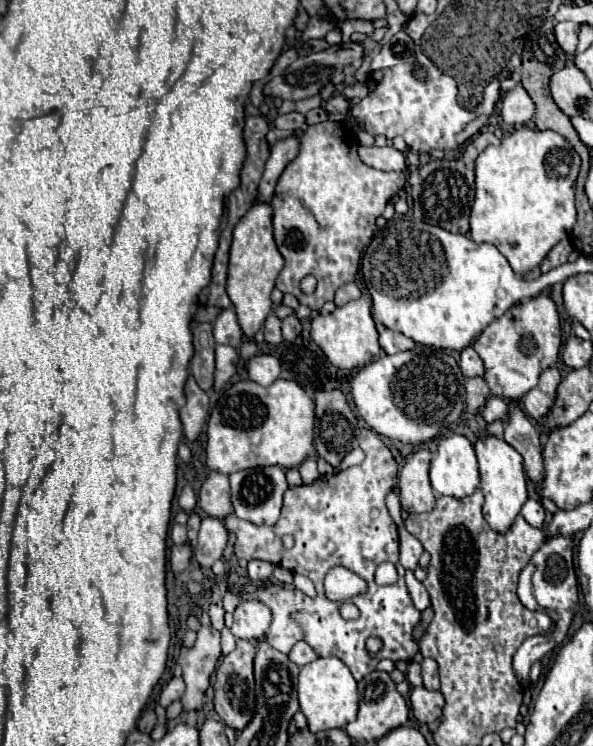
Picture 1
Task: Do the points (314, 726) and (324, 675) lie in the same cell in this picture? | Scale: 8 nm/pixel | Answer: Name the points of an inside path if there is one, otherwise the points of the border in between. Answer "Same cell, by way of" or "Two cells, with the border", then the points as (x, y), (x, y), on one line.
Same cell, by way of (326, 701)

